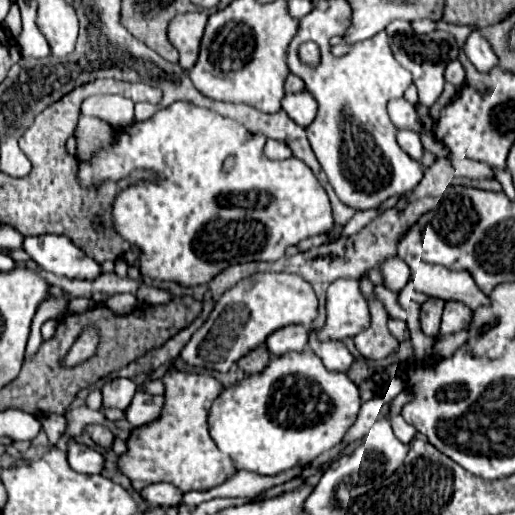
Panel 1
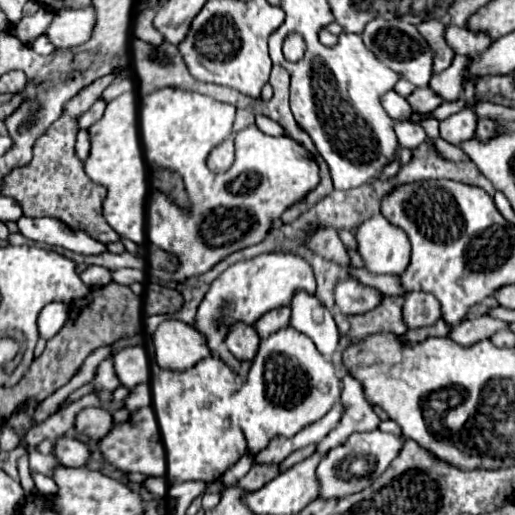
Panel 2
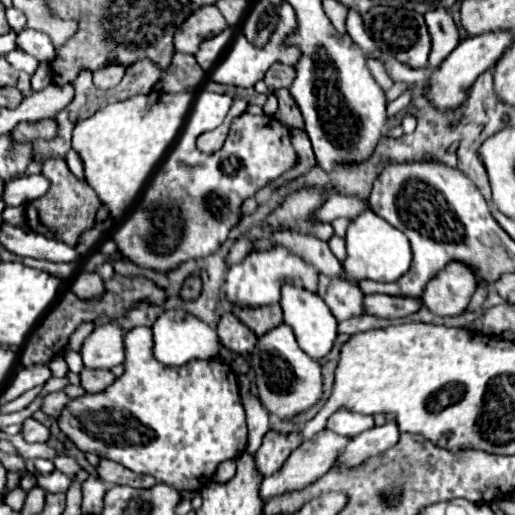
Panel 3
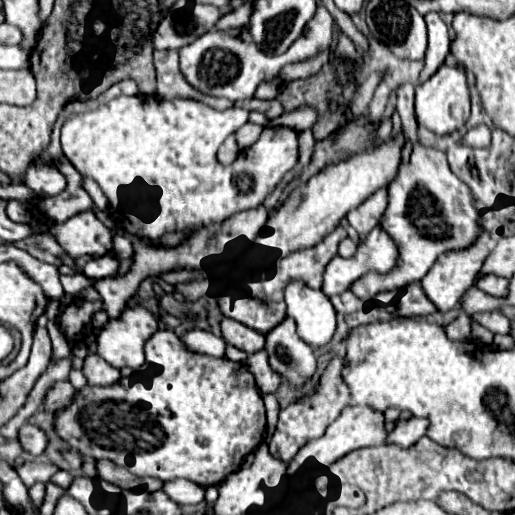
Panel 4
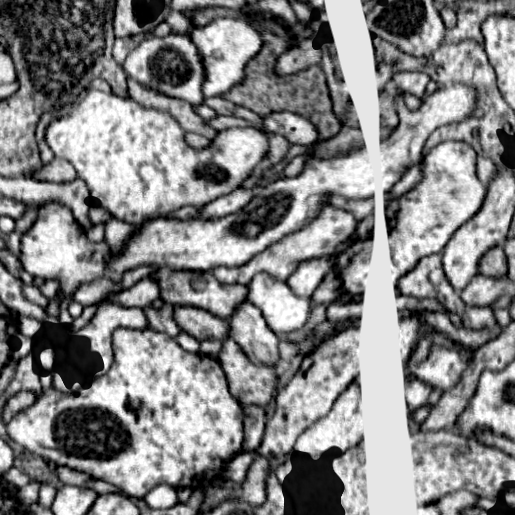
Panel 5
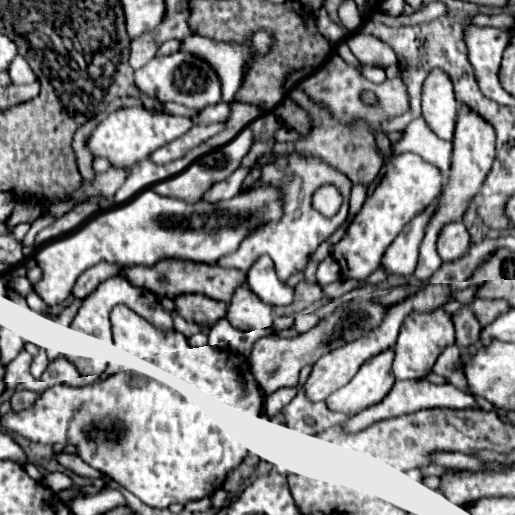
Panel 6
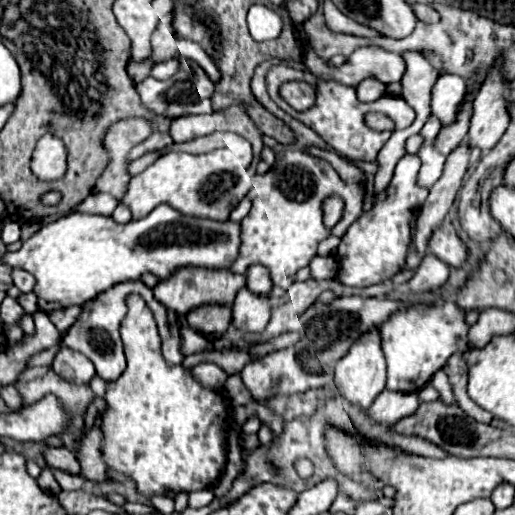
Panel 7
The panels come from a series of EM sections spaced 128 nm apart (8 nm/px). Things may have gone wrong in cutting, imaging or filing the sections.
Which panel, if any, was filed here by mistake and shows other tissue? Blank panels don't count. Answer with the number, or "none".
none

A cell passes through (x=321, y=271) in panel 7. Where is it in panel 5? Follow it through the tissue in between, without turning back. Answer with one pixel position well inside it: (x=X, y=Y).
(x=327, y=292)

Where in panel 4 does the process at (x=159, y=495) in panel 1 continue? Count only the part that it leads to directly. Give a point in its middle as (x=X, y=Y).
(x=107, y=469)

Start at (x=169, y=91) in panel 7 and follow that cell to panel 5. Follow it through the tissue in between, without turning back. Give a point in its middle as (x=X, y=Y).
(x=171, y=67)

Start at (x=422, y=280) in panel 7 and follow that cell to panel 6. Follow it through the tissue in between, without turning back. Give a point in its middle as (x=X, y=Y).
(x=475, y=140)

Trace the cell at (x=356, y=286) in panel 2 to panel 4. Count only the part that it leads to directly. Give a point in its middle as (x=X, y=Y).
(x=410, y=301)

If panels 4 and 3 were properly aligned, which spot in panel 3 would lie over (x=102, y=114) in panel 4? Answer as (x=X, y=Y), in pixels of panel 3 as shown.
(x=114, y=114)

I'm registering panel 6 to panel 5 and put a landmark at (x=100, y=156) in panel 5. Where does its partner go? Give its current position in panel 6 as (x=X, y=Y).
(x=128, y=161)

